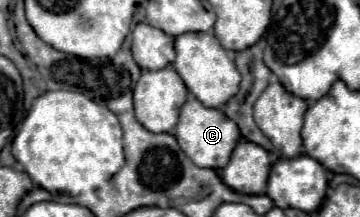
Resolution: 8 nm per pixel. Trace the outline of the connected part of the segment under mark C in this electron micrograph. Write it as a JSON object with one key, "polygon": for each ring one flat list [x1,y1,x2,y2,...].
{"polygon":[[190,97,184,107,180,109,180,121,174,129,174,137,180,143,180,149,192,159,198,167,210,167,210,169,224,169,228,165,228,159,240,139,240,131,232,119,228,119,220,109,204,107,198,99]]}

